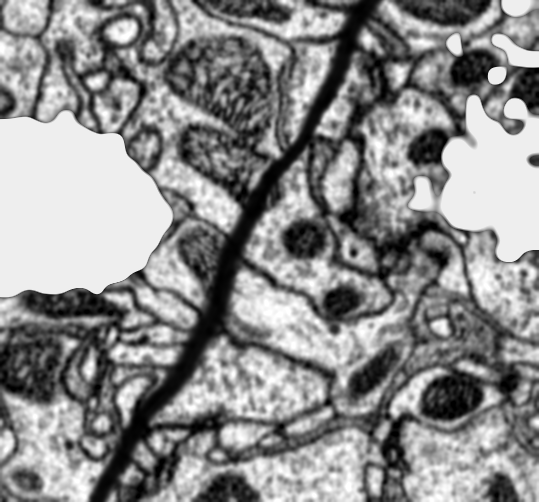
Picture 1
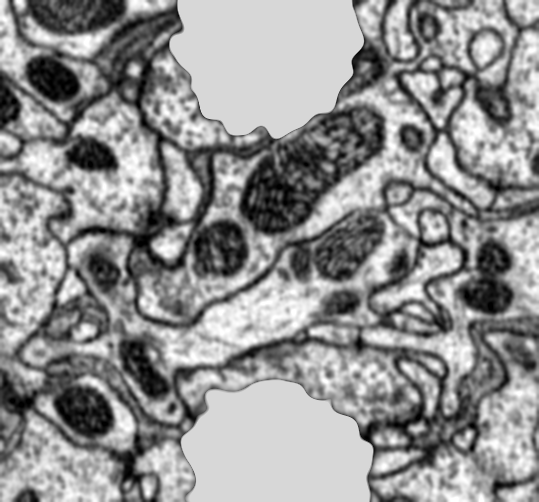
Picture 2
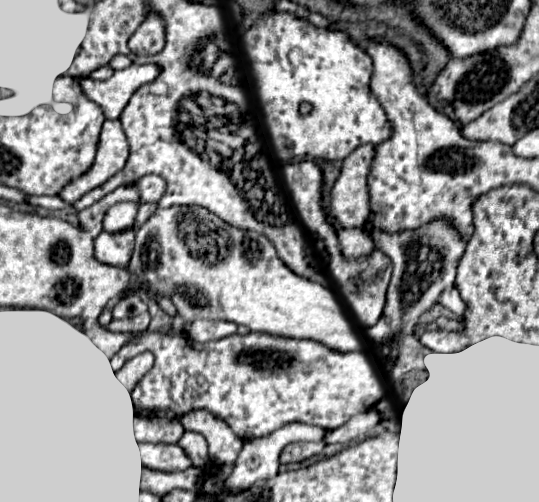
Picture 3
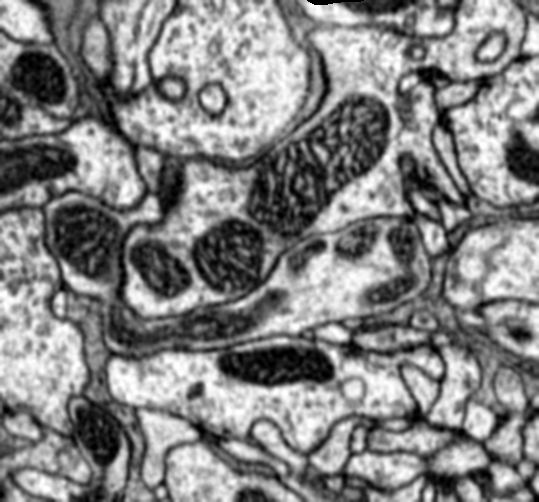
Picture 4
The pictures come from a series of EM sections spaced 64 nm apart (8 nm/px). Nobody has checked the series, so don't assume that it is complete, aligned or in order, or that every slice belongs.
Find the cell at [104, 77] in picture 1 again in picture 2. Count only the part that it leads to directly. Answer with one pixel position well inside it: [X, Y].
[448, 77]

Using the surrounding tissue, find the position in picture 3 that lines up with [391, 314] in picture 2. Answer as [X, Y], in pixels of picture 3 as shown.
[157, 310]

